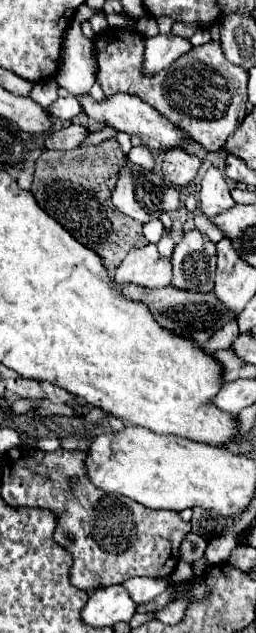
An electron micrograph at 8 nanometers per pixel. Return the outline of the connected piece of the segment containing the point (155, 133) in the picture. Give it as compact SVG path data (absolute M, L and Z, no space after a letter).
M88 93L78 95L78 101L84 109L84 113L88 113L88 117L104 121L106 125L112 125L118 131L126 131L128 135L138 133L142 139L142 145L150 147L150 149L170 149L170 147L184 147L190 139L176 129L166 117L162 117L154 107L150 107L148 103L144 103L140 97L136 95L128 95L128 93L116 93L106 97L104 101L96 101L92 99Z

